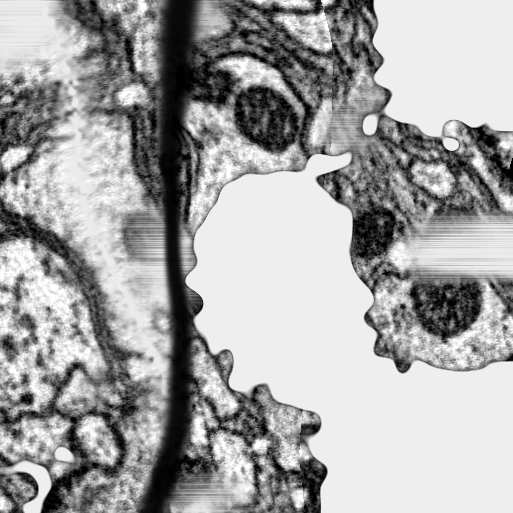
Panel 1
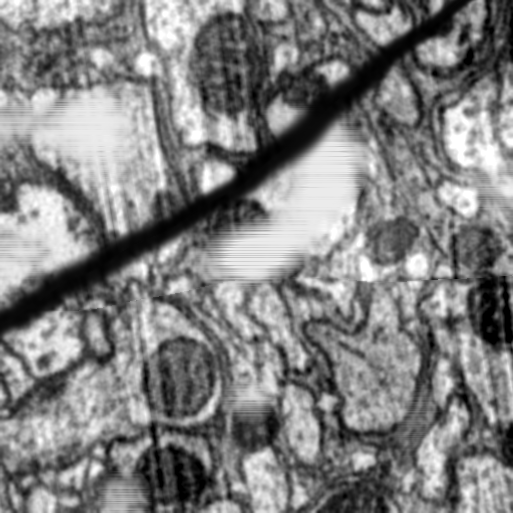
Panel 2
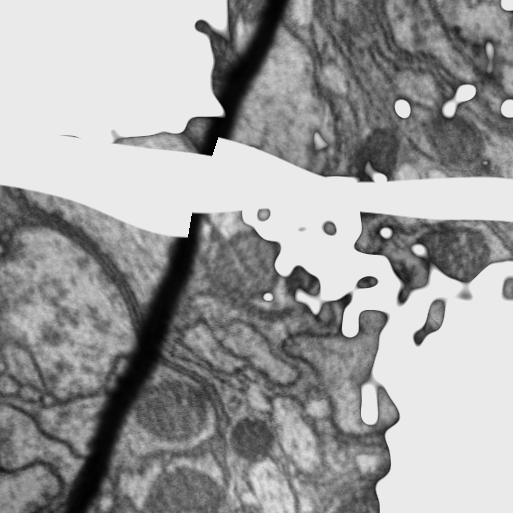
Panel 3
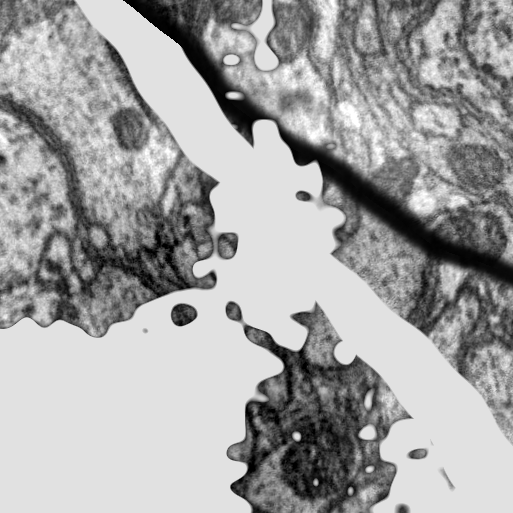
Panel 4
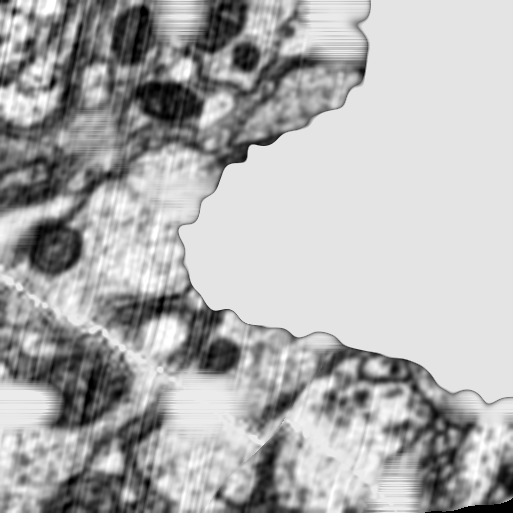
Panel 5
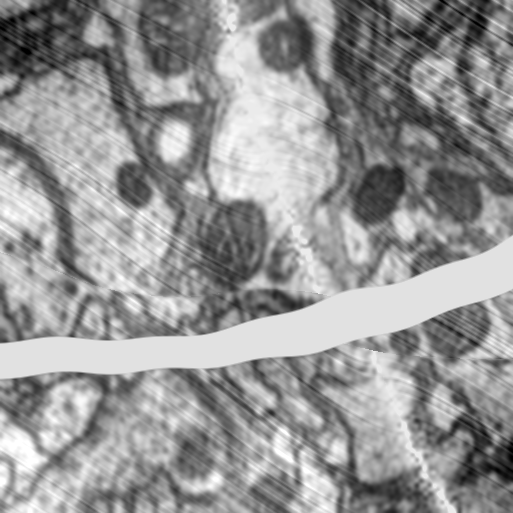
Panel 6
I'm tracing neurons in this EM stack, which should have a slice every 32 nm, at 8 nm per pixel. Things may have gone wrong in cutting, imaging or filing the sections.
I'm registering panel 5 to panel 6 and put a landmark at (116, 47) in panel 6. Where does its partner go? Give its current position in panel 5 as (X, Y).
(117, 436)

